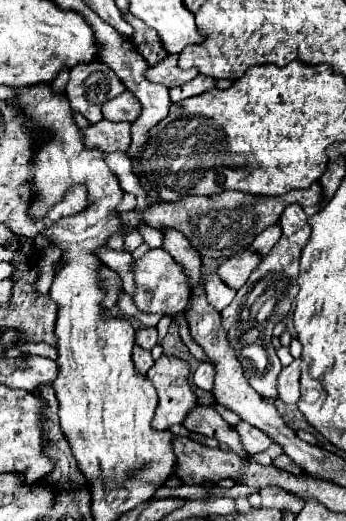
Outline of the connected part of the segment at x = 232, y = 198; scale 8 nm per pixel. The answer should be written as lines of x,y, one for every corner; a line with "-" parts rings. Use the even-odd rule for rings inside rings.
314,183
310,189
294,189
286,195
278,197
262,197
262,195
248,195
248,193
238,193
238,191
224,191
214,197
190,197
174,203
154,203
150,205
142,215
130,211
122,213
122,223
126,223
126,231
130,227
138,227
140,221
156,227
162,231
162,227
174,227
182,231
192,247
204,255
204,257
214,257
214,259
226,259
232,255
238,255
240,251
248,249
252,241
284,211
286,205
298,203
302,207
314,207
322,201
322,191
318,183

